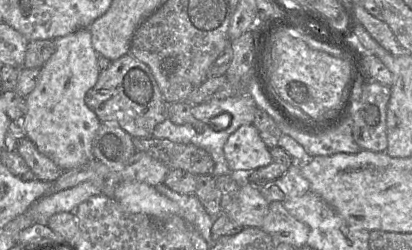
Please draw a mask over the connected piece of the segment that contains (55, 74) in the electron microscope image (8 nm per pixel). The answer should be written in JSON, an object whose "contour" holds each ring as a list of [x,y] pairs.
{"contour":[[[89,28],[79,29],[54,42],[54,53],[40,68],[36,86],[26,97],[26,113],[21,125],[40,153],[67,171],[94,161],[92,143],[101,121],[86,105],[85,95],[96,84],[101,70]]]}

